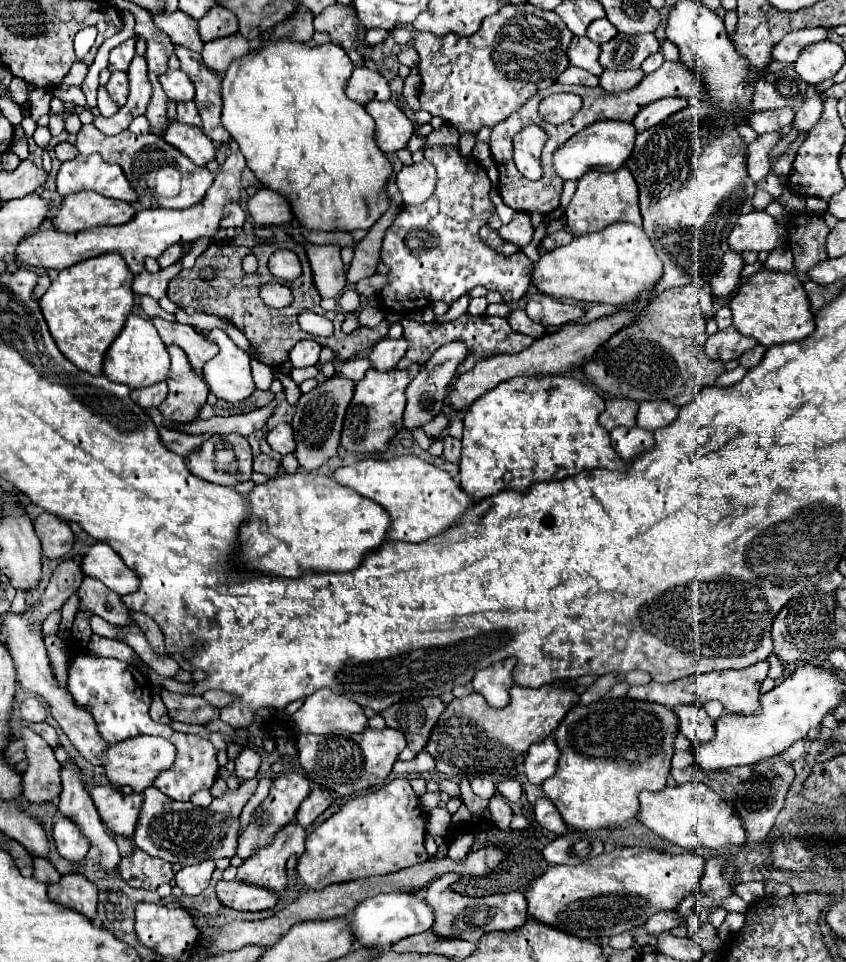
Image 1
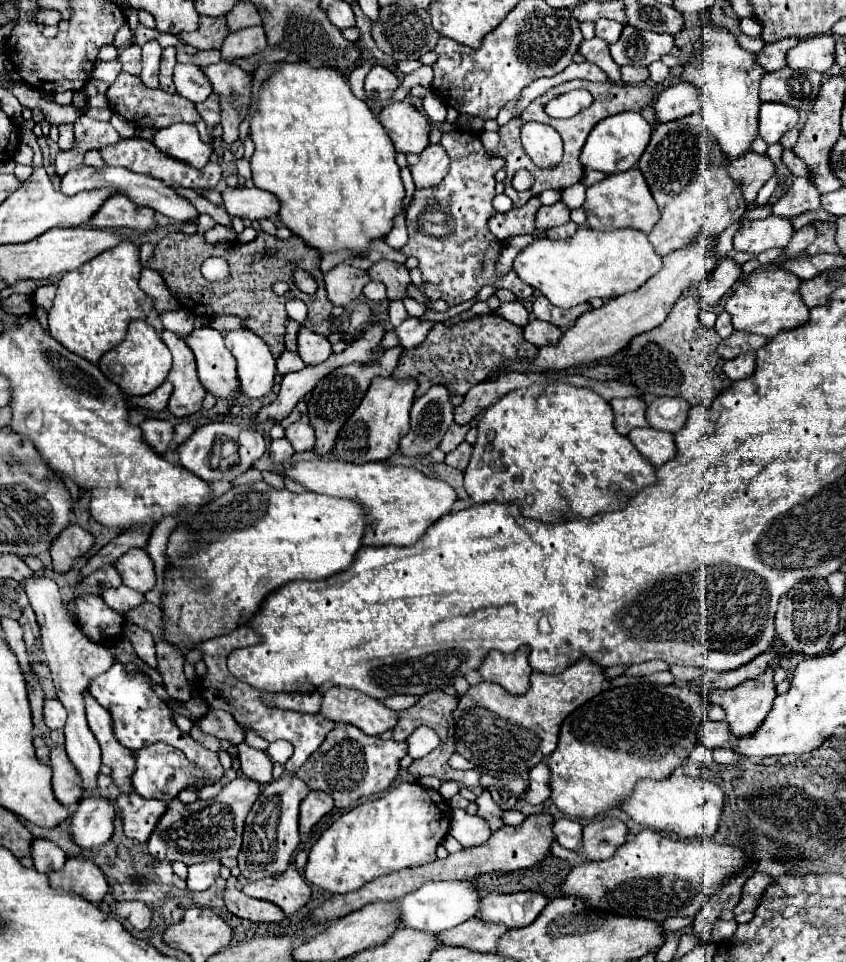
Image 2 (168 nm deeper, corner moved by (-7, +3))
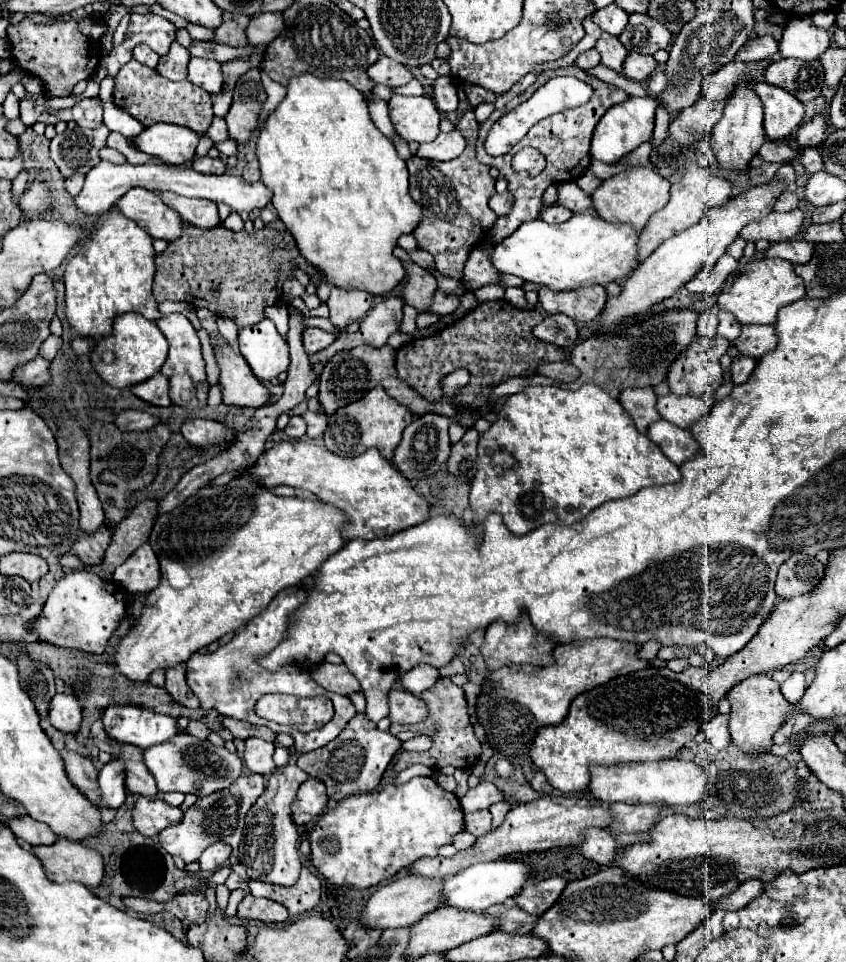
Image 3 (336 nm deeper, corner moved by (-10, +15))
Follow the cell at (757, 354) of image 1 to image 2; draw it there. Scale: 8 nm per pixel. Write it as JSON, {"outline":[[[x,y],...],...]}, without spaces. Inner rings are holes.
{"outline":[[[743,353],[735,359],[729,359],[725,365],[723,365],[723,373],[731,379],[731,381],[739,381],[739,379],[745,379],[753,373],[755,369],[755,353]]]}

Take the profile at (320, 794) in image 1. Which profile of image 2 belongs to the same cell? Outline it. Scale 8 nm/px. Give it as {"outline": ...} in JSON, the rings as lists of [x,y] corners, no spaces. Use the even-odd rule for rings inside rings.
{"outline":[[[311,791],[303,803],[301,803],[301,813],[299,813],[299,829],[301,833],[309,833],[311,827],[329,811],[333,809],[333,797],[323,791]]]}

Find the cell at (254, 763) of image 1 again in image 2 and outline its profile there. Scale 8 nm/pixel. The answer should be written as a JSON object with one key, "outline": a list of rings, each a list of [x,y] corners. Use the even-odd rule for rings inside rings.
{"outline":[[[245,743],[237,745],[237,749],[239,749],[241,771],[249,779],[253,779],[253,781],[257,781],[261,785],[269,783],[271,781],[271,769],[273,769],[273,761],[269,759],[269,755],[265,751],[253,749],[253,747],[245,745]]]}

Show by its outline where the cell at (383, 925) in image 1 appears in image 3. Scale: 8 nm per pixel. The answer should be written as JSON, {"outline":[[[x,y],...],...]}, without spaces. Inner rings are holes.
{"outline":[[[492,861],[492,863],[476,863],[452,877],[446,877],[444,881],[444,903],[456,909],[466,911],[484,911],[492,905],[506,903],[508,899],[516,897],[526,883],[532,881],[532,869],[530,865],[522,861]]]}

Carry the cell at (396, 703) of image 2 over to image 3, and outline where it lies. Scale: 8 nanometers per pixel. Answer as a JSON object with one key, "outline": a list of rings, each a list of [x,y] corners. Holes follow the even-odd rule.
{"outline":[[[416,665],[414,669],[410,669],[402,679],[402,687],[406,691],[410,691],[412,695],[420,695],[426,689],[430,689],[434,685],[434,681],[438,679],[438,669],[434,669],[432,665]]]}

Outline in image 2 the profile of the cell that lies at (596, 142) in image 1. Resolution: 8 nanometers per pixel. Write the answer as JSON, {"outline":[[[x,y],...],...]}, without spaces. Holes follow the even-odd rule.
{"outline":[[[621,113],[621,115],[611,115],[607,119],[603,119],[601,123],[595,125],[595,129],[589,133],[579,161],[585,169],[595,169],[595,171],[603,171],[607,175],[611,173],[621,173],[631,169],[641,153],[645,151],[647,143],[651,137],[651,125],[645,121],[645,117],[641,113]]]}

